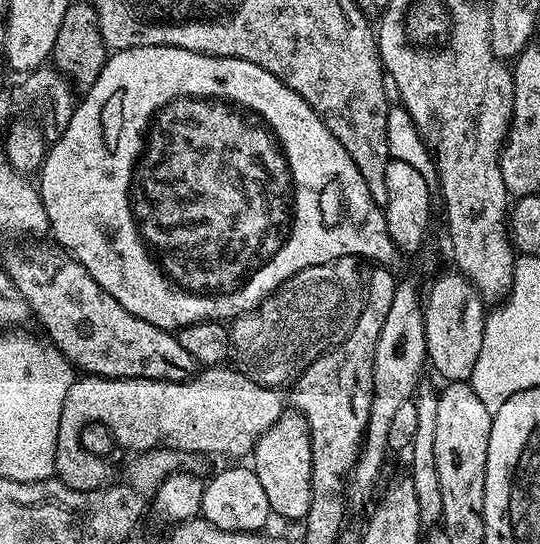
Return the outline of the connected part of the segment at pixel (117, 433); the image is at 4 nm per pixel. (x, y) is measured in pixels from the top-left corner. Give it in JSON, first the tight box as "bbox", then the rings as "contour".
{"bbox":[54,366,286,492],"contour":[[[208,366],[197,371],[191,380],[143,380],[142,378],[110,378],[109,376],[81,375],[73,379],[62,404],[62,418],[58,422],[58,442],[54,450],[55,479],[61,480],[67,488],[93,492],[109,483],[108,463],[102,456],[89,454],[82,446],[82,426],[86,422],[101,420],[114,434],[117,445],[135,450],[151,450],[167,446],[175,452],[213,452],[216,456],[247,457],[262,438],[278,422],[286,404],[280,401],[281,393],[258,382],[250,382],[246,374],[231,366]]]}

